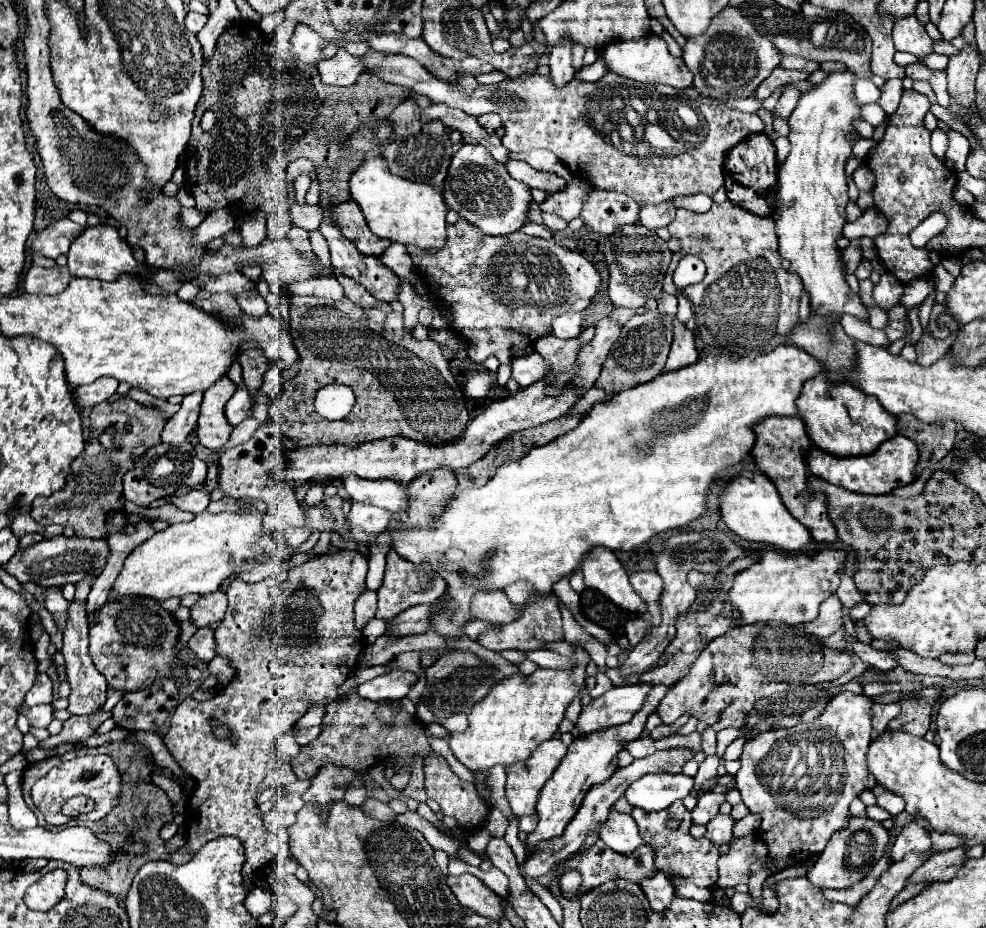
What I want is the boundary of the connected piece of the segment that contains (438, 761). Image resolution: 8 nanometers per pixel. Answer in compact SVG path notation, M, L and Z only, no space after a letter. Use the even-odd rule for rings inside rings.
M432 754L432 760L424 760L423 767L424 774L426 774L426 794L428 798L436 800L440 804L440 810L446 814L446 816L452 816L458 820L460 826L468 826L468 830L474 830L478 826L482 826L482 822L486 820L488 816L488 806L482 802L482 798L478 796L476 792L476 786L470 784L470 782L464 782L460 780L452 770L450 766L446 764L446 760L438 754Z

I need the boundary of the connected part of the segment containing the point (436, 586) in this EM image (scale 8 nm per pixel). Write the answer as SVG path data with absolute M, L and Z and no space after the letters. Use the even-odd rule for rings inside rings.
M388 552L386 556L386 572L384 572L384 582L380 586L380 590L377 591L377 610L376 618L382 618L382 620L392 620L392 616L400 614L402 610L414 606L414 604L434 604L442 594L446 592L446 584L444 580L432 572L432 568L428 568L428 564L424 564L424 568L420 566L414 566L412 562L404 560L402 556L398 556L396 552ZM430 580L430 586L426 586Z

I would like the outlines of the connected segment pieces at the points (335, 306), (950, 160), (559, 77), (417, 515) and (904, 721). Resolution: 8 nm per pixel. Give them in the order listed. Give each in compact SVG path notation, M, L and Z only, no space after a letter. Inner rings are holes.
M292 296L290 298L290 336L292 336L292 342L300 354L300 370L296 374L296 380L316 380L318 384L318 378L316 378L316 372L318 372L318 366L322 366L322 362L326 364L326 384L332 384L332 382L338 382L338 384L348 384L352 386L352 390L356 392L356 404L352 408L352 412L344 418L344 420L326 420L326 424L306 424L302 428L288 428L284 434L296 442L298 446L316 446L316 444L360 444L360 440L376 440L376 438L384 438L384 436L408 436L408 438L414 438L414 440L424 440L424 442L430 442L430 444L440 444L442 440L454 440L456 436L460 436L460 432L464 430L464 424L468 424L470 416L468 416L468 410L464 406L464 394L462 390L458 388L450 368L448 368L448 360L442 352L442 348L432 340L432 338L424 338L424 340L416 340L412 336L412 332L408 332L404 328L404 316L400 312L388 312L386 314L386 320L384 324L376 324L374 320L366 318L366 310L360 308L358 304L354 304L352 300L348 300L346 296L342 300L328 300L328 298L316 298L316 296ZM304 368L312 368L312 378L306 374Z
M948 132L948 138L950 138L950 144L948 144L944 162L948 164L950 170L962 172L962 170L964 170L964 164L966 164L966 156L968 156L970 142L968 142L968 138L962 136L960 132Z
M564 36L550 50L550 62L548 62L548 66L550 66L550 76L556 82L556 86L566 84L576 74L576 70L572 66L572 46L574 46L574 42L568 36Z
M452 470L440 478L418 476L408 482L406 524L412 524L412 528L416 524L428 524L428 512L436 512L436 508L444 504L444 496L448 496L448 492L456 492L456 484Z
M926 688L926 690L920 690L918 698L902 700L900 702L902 712L898 718L889 723L888 728L906 730L914 736L924 737L930 728L930 714L932 714L932 706L938 696L940 696L938 688Z

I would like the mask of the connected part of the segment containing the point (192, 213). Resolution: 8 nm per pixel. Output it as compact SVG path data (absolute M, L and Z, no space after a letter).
M184 208L184 210L182 210L182 220L184 220L184 224L188 224L188 226L198 226L204 218L206 218L204 210L198 210L198 208Z

